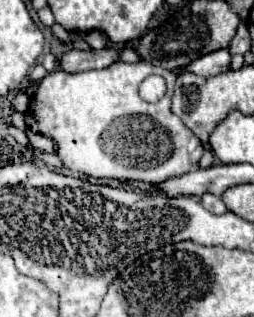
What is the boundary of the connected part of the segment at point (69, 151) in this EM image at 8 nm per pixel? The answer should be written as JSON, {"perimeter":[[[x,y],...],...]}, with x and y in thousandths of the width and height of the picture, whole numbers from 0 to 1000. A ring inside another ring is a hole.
{"perimeter":[[[449,196],[409,221],[315,233],[213,221],[157,252],[150,290],[126,303],[102,353],[102,397],[126,416],[213,435],[252,524],[307,549],[402,568],[535,562],[630,580],[772,536],[803,486],[795,448],[669,353],[685,252],[677,227],[575,196]],[[598,233],[646,240],[661,278],[646,309],[606,328],[559,315],[543,297],[551,259]]]}

